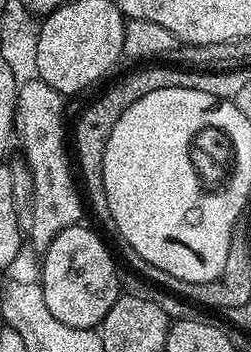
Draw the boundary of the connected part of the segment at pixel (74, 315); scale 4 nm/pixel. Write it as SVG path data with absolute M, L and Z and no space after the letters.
M82 223L69 226L53 238L53 242L42 253L45 306L49 306L53 318L74 328L98 329L105 314L121 295L121 276L115 273L115 260L107 244L91 228Z

